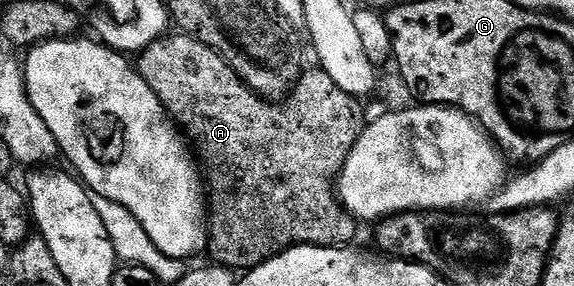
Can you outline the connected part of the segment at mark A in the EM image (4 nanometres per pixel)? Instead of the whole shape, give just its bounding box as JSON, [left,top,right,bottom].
[135,34,367,269]

